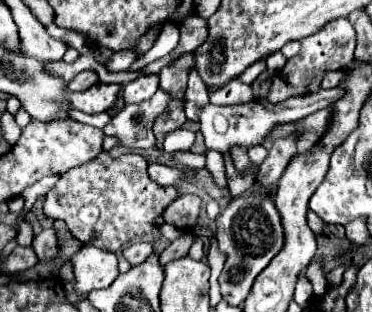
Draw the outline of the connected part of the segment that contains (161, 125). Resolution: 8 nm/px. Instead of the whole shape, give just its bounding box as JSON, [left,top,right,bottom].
[153,101,185,147]

